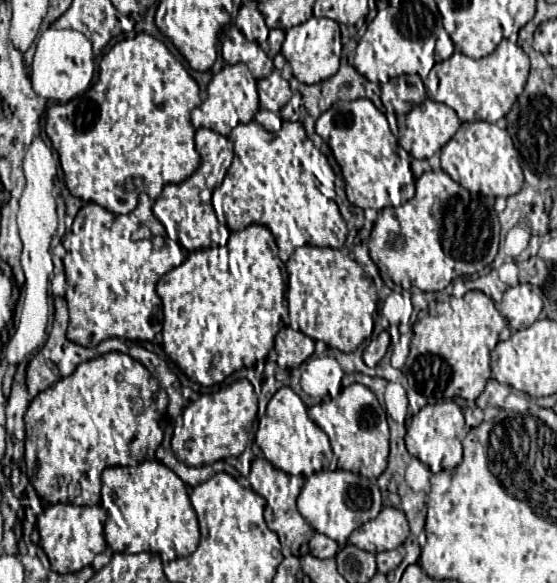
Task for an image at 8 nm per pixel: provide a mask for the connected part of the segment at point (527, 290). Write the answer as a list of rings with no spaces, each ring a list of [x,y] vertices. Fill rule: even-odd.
[[[519,283],[503,293],[499,311],[509,321],[509,327],[517,331],[533,325],[541,313],[541,307],[541,289],[531,283]]]

